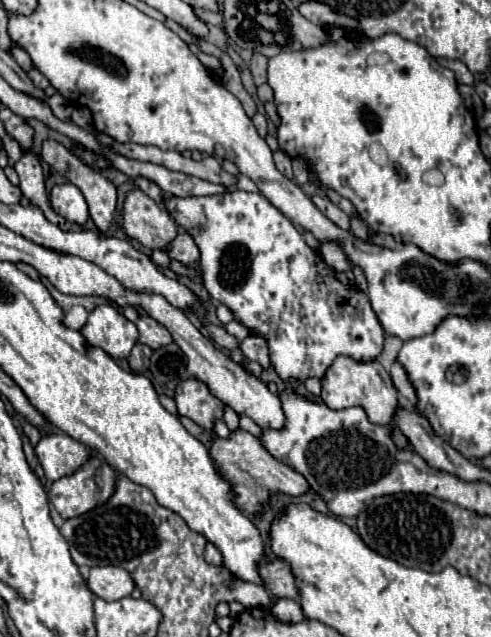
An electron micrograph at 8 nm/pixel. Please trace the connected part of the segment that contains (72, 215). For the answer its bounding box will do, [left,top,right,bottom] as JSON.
[50,185,88,225]

